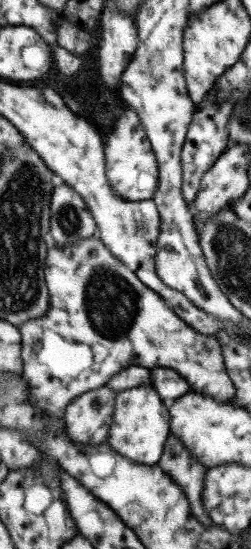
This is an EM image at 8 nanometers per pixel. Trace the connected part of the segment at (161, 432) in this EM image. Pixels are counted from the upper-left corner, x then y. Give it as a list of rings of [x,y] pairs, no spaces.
[[[148,386],[117,391],[110,418],[106,443],[117,454],[139,464],[153,465],[161,456],[164,442],[170,435],[167,402]]]

